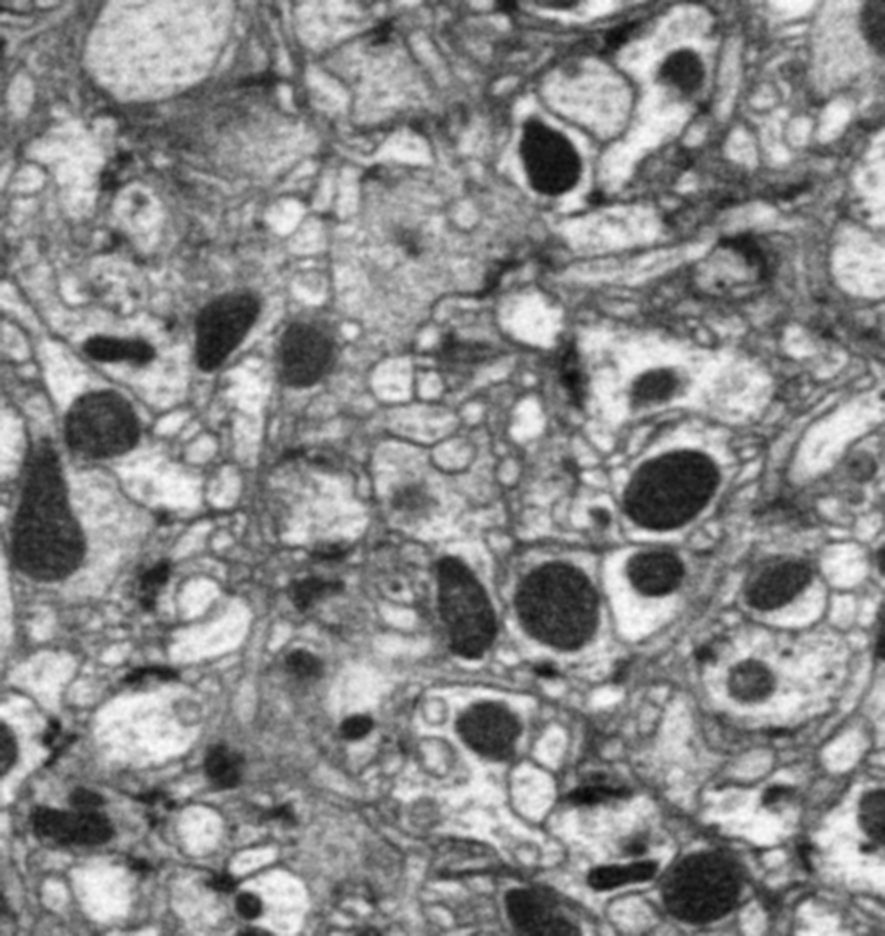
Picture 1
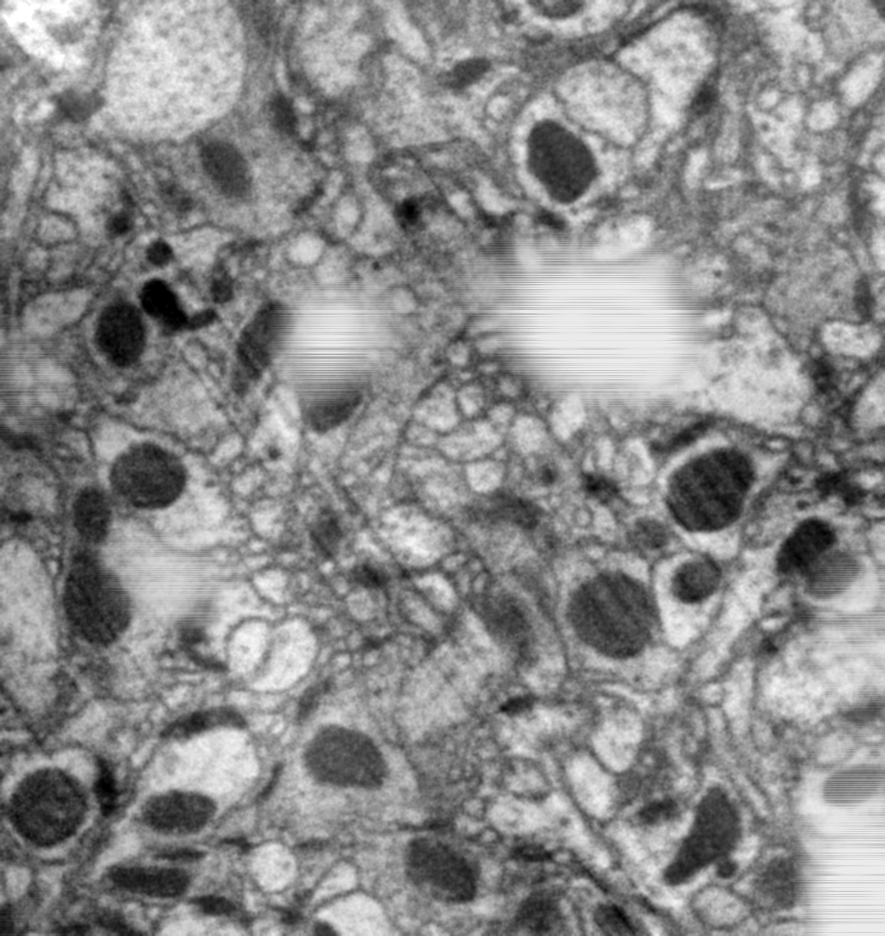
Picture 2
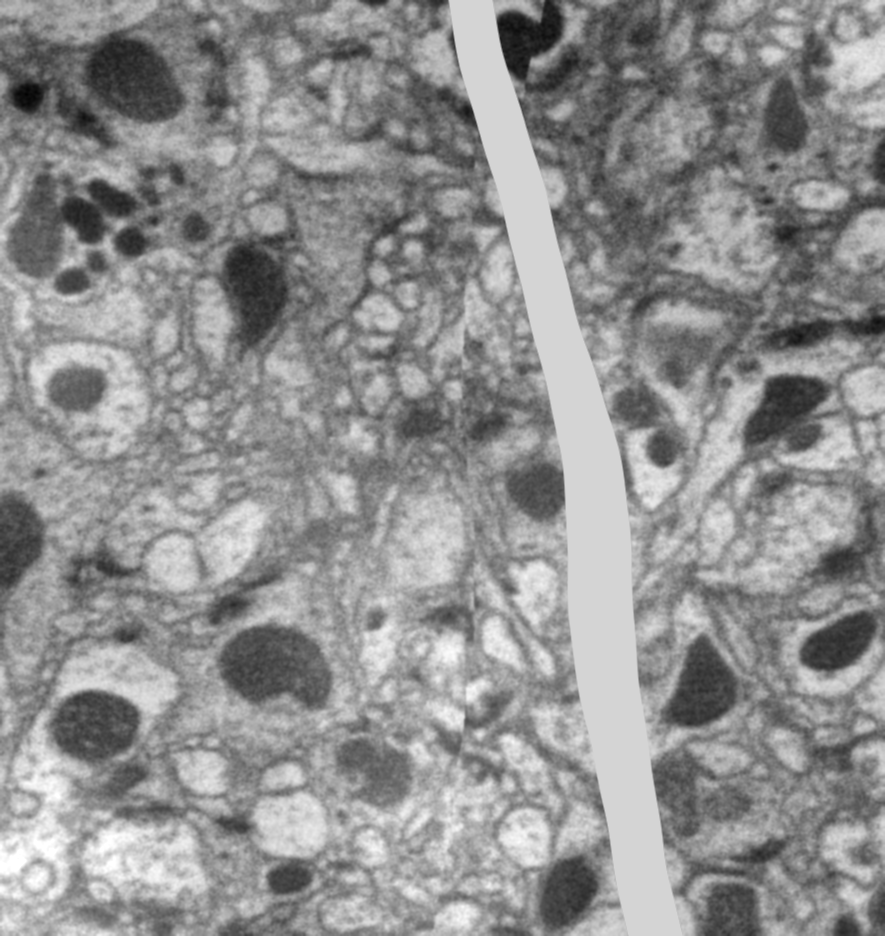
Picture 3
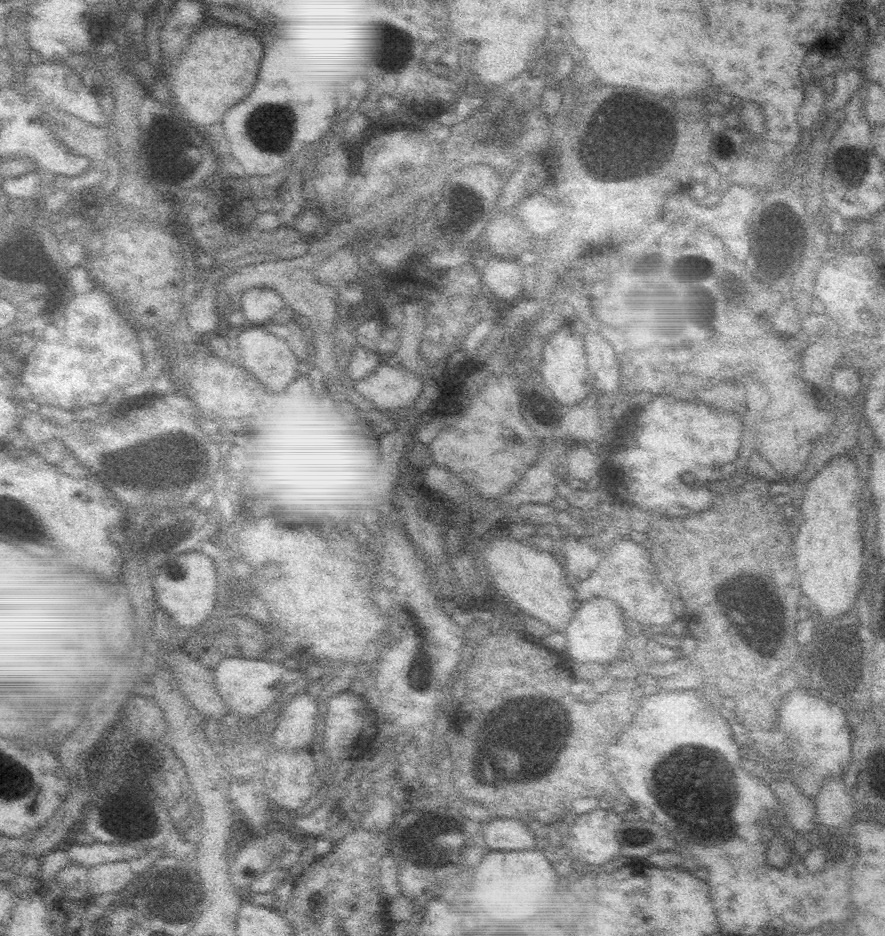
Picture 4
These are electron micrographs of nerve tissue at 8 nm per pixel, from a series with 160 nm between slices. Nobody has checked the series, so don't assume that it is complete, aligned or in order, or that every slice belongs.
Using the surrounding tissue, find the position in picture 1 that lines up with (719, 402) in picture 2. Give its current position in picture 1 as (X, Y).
(685, 404)

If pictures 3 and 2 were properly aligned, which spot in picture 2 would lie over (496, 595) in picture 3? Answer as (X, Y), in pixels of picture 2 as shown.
(571, 721)

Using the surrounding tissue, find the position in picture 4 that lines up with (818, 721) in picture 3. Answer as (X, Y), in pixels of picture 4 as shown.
(26, 847)

